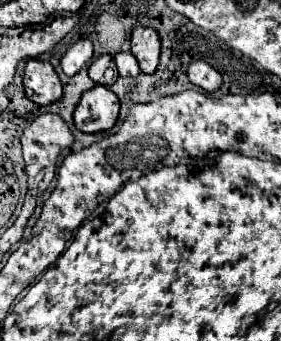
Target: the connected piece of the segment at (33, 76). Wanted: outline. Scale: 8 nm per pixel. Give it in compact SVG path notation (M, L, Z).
M30 59L24 71L26 97L38 105L48 105L62 99L62 85L58 73L48 61Z

